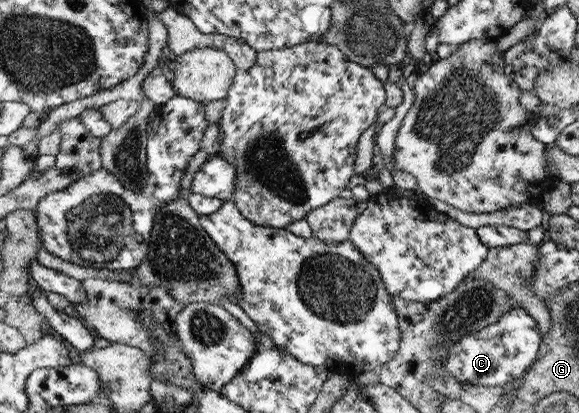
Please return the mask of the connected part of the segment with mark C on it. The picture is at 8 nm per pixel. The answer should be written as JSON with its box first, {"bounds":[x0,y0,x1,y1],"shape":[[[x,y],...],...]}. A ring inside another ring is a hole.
{"bounds":[439,307,543,387],"shape":[[[513,307],[498,319],[497,323],[465,335],[449,347],[449,359],[439,364],[444,364],[444,369],[458,383],[466,387],[503,387],[514,379],[524,376],[538,360],[538,352],[543,348],[541,330],[537,327],[537,321],[521,307]]]}

